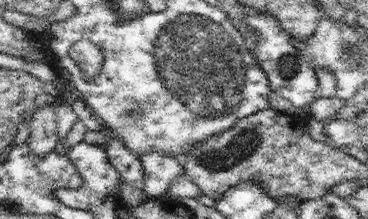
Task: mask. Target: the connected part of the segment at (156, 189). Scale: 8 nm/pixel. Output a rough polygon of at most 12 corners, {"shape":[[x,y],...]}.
{"shape":[[162,151],[139,160],[148,198],[167,194],[185,174],[179,160]]}

